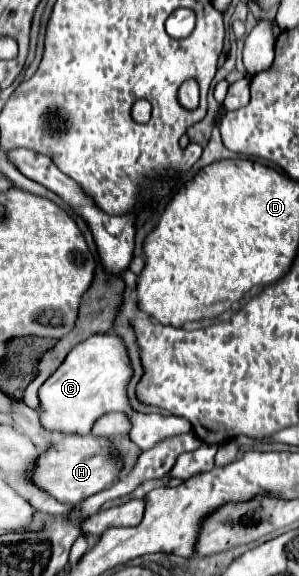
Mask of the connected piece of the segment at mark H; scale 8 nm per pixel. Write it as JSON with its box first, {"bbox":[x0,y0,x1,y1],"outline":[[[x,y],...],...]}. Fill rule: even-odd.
{"bbox":[29,436,119,504],"outline":[[[57,436],[49,448],[35,460],[29,480],[63,504],[79,504],[81,500],[111,486],[119,476],[119,460],[111,452],[109,442],[97,436]]]}

